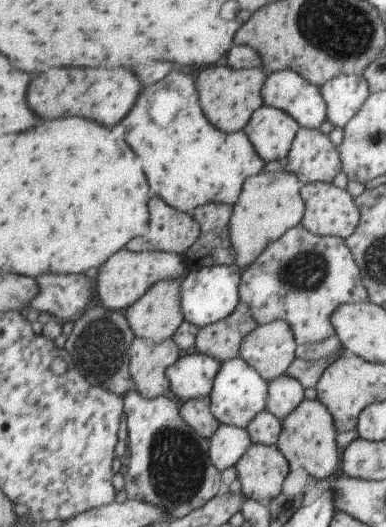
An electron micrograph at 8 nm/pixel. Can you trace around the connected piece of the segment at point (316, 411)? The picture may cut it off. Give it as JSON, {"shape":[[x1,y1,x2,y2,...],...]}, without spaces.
{"shape":[[303,399,298,407,279,420,282,431,275,443,280,453,291,462,293,469,302,466,307,475,317,480,330,479,330,475,333,475,332,471,338,465,338,453,334,447,334,419,330,419,329,411,326,411,324,406,316,399]]}

